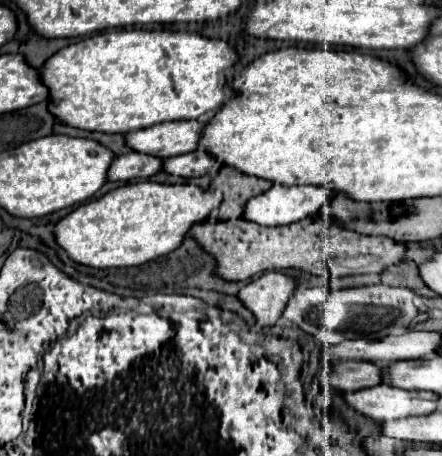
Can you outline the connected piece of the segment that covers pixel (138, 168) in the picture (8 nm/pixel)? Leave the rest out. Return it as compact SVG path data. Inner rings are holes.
M124 154L116 156L108 168L110 182L130 182L134 178L150 178L162 170L162 160L142 154Z

